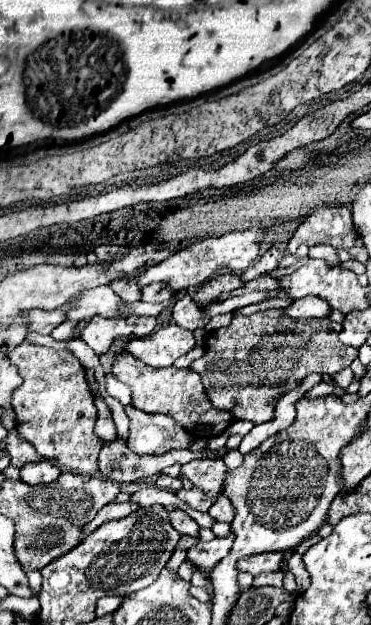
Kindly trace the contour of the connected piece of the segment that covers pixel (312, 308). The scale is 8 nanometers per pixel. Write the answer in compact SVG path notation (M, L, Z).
M308 295L296 299L289 307L283 309L293 319L309 319L309 317L327 317L329 305L319 297Z

